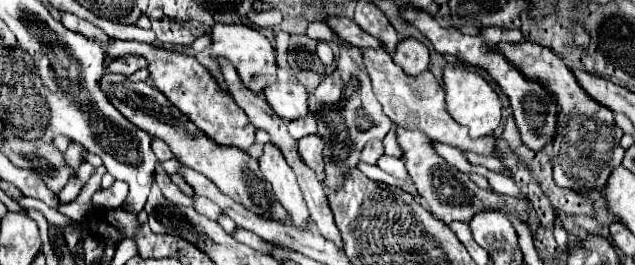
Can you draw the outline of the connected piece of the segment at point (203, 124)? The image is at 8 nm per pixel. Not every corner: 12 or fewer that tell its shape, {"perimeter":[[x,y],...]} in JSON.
{"perimeter":[[113,40],[207,138],[249,150],[257,128],[195,56]]}

